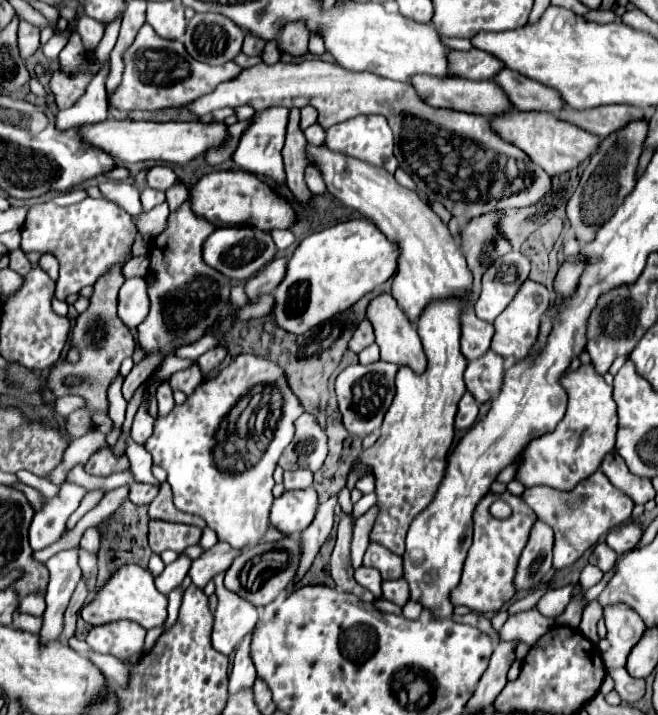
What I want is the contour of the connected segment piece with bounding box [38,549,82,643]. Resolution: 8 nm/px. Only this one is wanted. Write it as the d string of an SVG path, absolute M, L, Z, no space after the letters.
M68 549L62 553L52 555L46 561L50 583L46 589L46 611L42 615L42 629L40 629L40 643L56 641L62 633L62 619L64 609L68 607L70 595L76 589L76 583L82 577L78 567L78 549Z

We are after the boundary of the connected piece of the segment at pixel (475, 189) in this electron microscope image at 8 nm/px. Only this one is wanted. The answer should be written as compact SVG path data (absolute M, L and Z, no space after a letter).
M304 59L300 63L274 63L274 65L258 63L250 69L244 69L236 79L220 83L214 93L194 101L192 105L188 105L188 109L202 117L222 107L240 107L240 105L252 105L256 111L264 111L268 107L278 107L278 105L288 109L292 107L302 109L306 105L312 105L318 111L318 123L324 129L336 123L354 119L358 115L370 115L370 113L384 115L396 137L394 153L400 167L414 179L418 191L422 191L430 201L442 203L458 219L474 219L484 213L494 213L494 211L500 211L502 205L504 209L526 207L530 203L540 201L550 191L550 175L546 175L540 167L536 167L530 161L530 157L524 155L524 151L500 139L490 129L490 123L486 117L452 111L452 109L430 107L418 99L416 91L412 91L408 83L396 83L380 75L344 71L344 67L322 59Z

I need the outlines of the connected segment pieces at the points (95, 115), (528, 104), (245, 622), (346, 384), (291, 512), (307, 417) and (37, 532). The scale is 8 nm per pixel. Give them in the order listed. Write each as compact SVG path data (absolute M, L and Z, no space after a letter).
M108 63L100 69L98 77L88 85L86 93L78 99L78 103L70 109L62 109L56 115L54 125L58 129L70 129L70 127L80 127L86 123L100 123L108 117L108 101L106 101L106 75L108 75Z
M502 69L492 77L492 81L496 81L496 85L500 85L504 93L508 93L510 103L520 111L558 113L564 105L554 89L544 87L542 83L536 83L532 79L526 79L524 75L516 75L516 71Z
M224 573L213 578L216 585L216 621L212 629L212 645L222 655L230 655L246 633L258 623L258 609L240 595L224 589Z
M376 361L370 365L350 365L346 367L338 379L336 379L336 395L338 395L338 407L342 413L342 421L344 427L358 435L358 437L366 437L368 433L374 433L376 429L380 429L382 419L394 399L396 393L396 373L398 367L394 363L388 361Z
M314 487L300 491L284 491L272 503L270 523L286 535L300 535L312 523L316 507L318 493Z
M304 413L296 421L296 435L282 453L278 465L282 469L318 471L328 455L328 437L312 413Z
M64 483L60 487L60 493L54 499L48 499L44 509L34 515L28 531L28 541L34 551L44 549L60 539L66 529L68 517L72 515L72 511L78 509L84 495L84 487L76 483Z

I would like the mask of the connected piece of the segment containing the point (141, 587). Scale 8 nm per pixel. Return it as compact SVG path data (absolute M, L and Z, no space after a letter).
M126 565L116 571L116 575L96 593L96 599L86 605L80 615L86 623L90 625L104 625L104 623L114 623L120 619L128 619L138 623L140 627L154 629L162 627L166 621L166 607L168 607L168 597L162 595L154 587L154 577L148 569L136 567L136 565Z

